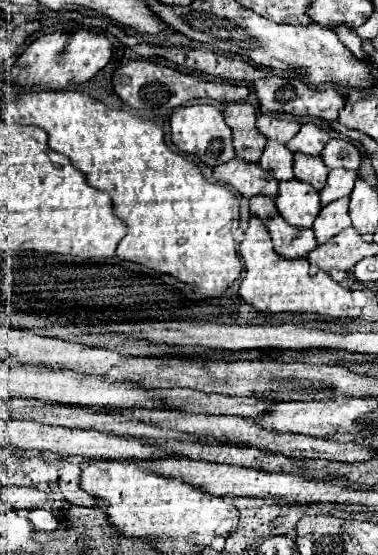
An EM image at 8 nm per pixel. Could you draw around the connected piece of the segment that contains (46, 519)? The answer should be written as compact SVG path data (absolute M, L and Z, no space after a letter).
M33 509L33 511L29 511L27 519L35 527L35 531L53 531L53 529L57 529L57 519L47 509Z

